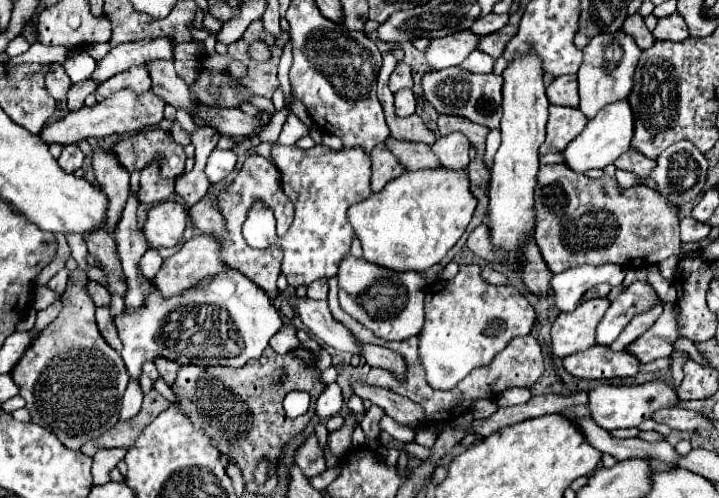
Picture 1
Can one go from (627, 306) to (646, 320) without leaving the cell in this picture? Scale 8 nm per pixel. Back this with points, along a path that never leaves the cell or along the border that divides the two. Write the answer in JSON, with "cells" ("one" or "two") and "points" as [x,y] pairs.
{"cells":"two","points":[[610,346],[623,332],[623,329],[627,328],[633,317],[646,313],[660,301]]}

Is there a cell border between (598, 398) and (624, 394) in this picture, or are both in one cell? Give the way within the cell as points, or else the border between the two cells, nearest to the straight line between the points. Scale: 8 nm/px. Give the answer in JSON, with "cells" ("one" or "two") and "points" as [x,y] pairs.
{"cells":"one","points":[[611,395]]}

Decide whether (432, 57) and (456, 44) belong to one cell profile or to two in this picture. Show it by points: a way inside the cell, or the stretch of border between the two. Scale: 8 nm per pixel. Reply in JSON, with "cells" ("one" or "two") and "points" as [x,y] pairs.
{"cells":"one","points":[[444,50]]}

